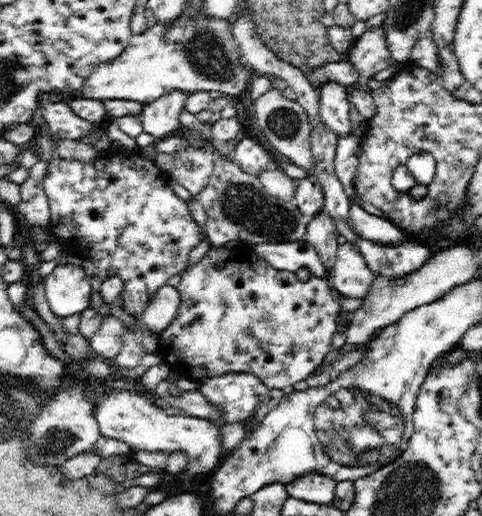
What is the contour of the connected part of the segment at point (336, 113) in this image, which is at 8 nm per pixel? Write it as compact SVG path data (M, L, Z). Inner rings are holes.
M336 82L320 86L319 115L324 126L339 138L352 132L347 87Z

